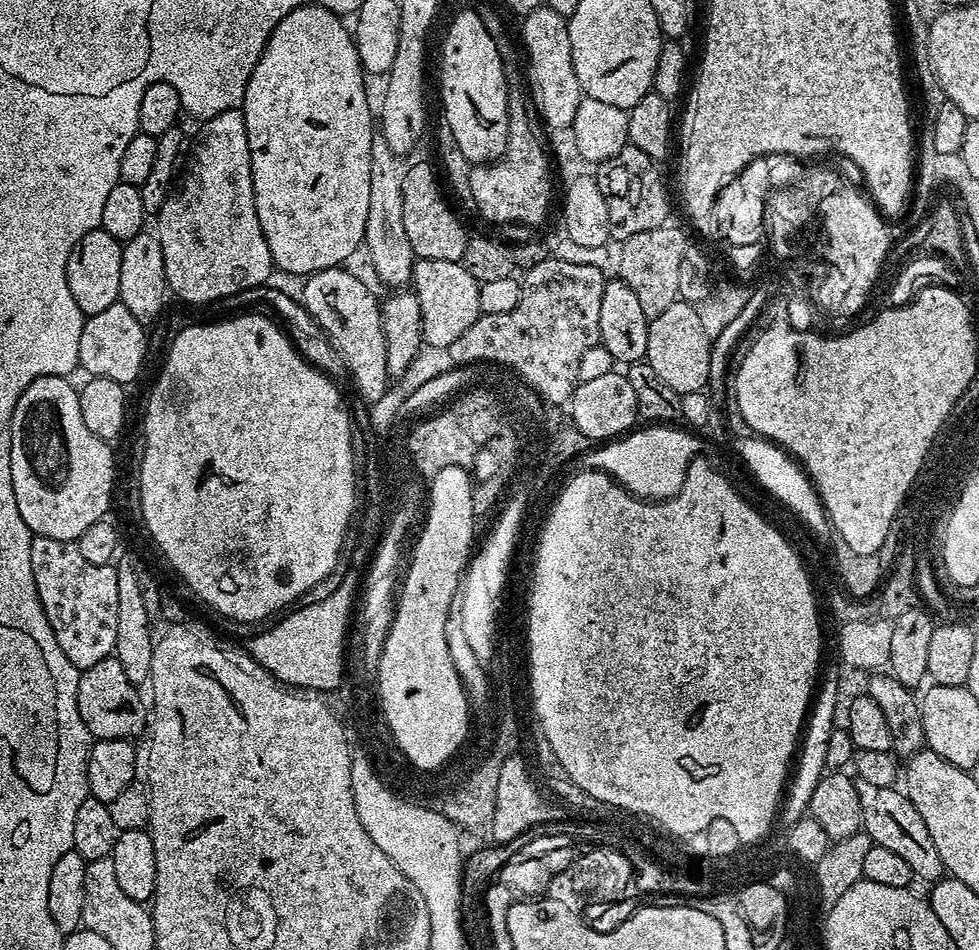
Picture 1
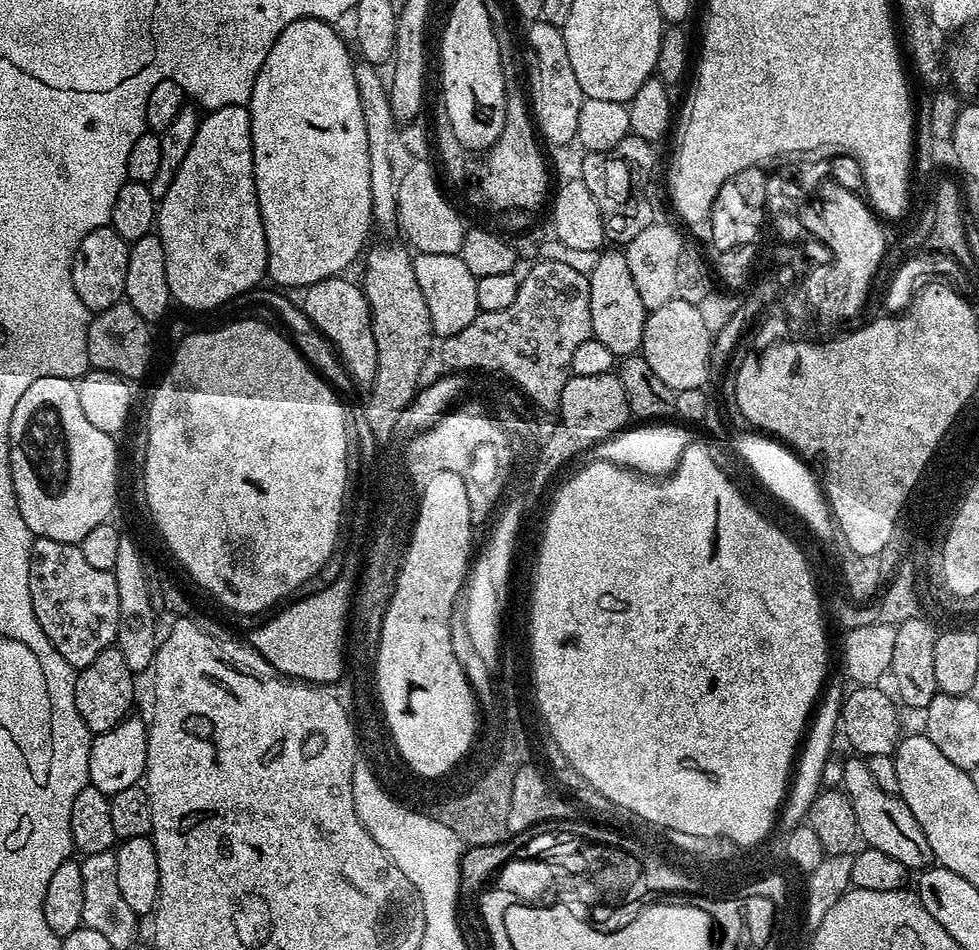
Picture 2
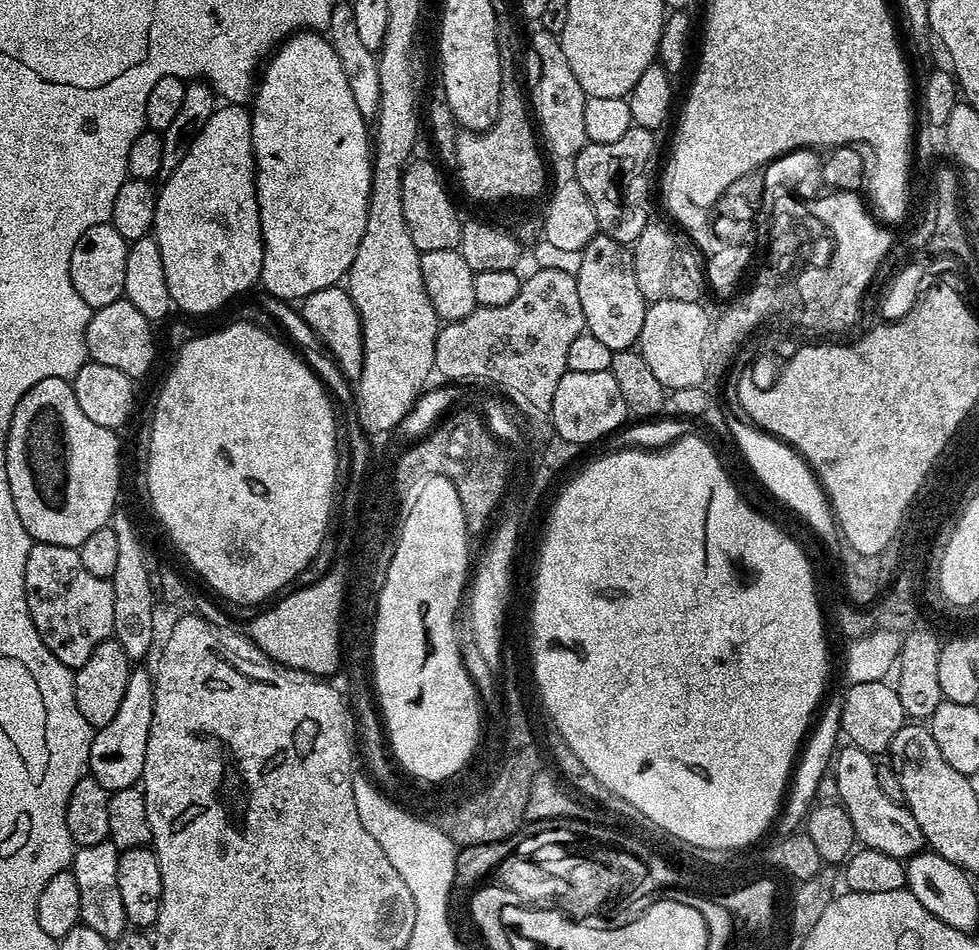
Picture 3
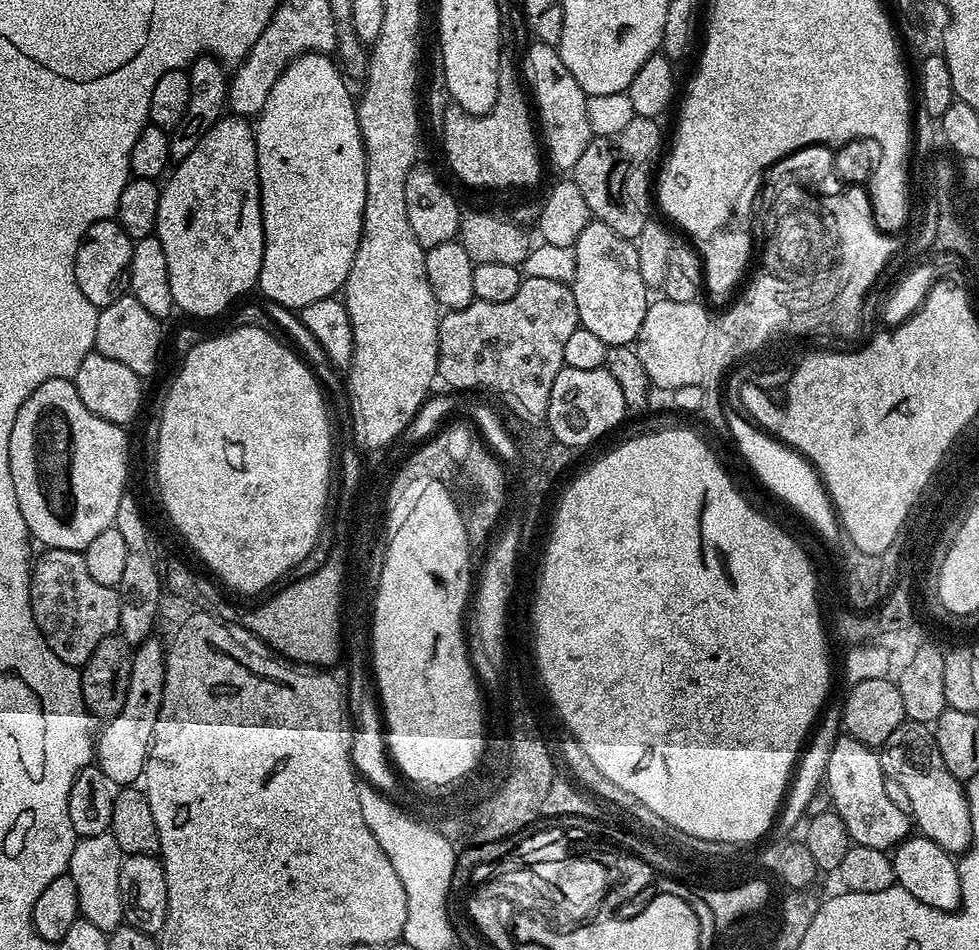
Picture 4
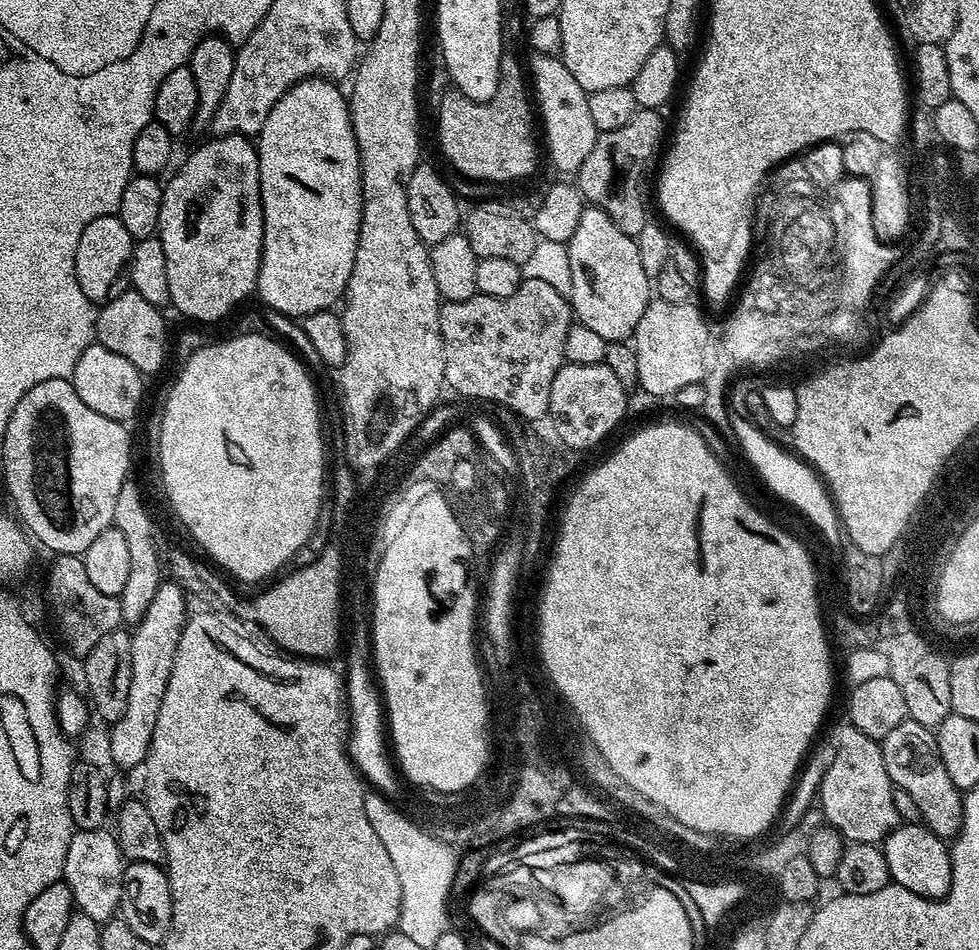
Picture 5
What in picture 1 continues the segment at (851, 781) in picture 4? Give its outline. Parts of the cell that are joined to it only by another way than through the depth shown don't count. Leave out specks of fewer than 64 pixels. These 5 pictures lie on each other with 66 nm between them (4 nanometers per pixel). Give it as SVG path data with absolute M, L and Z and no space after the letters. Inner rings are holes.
M856 780L858 802L862 802L862 828L867 832L873 844L886 846L893 854L906 858L913 877L917 881L935 882L945 875L942 858L938 858L938 850L934 850L934 838L930 838L930 830L926 830L926 822L922 822L922 814L914 810L910 798L899 787L874 786L873 783Z

